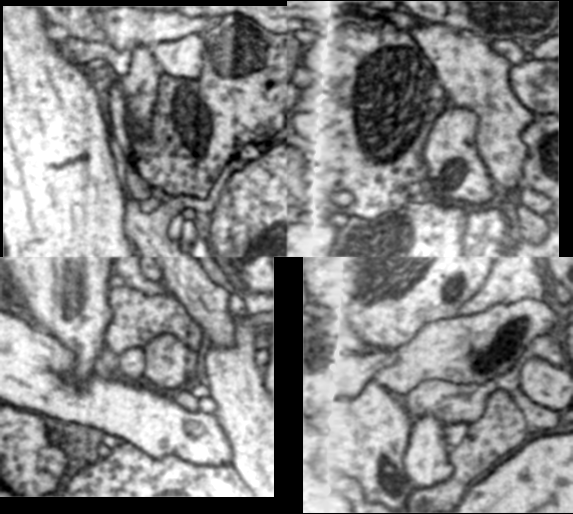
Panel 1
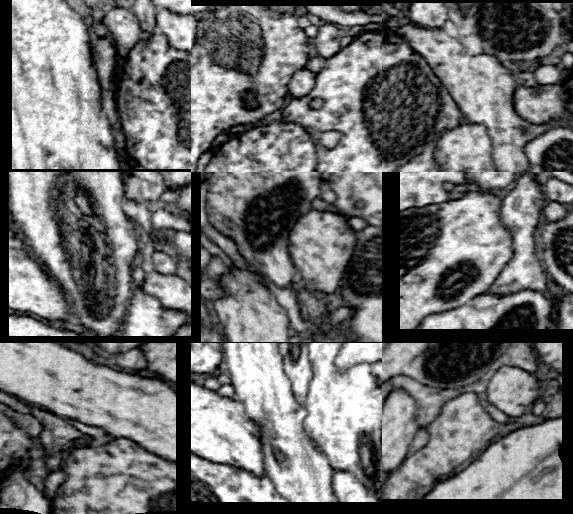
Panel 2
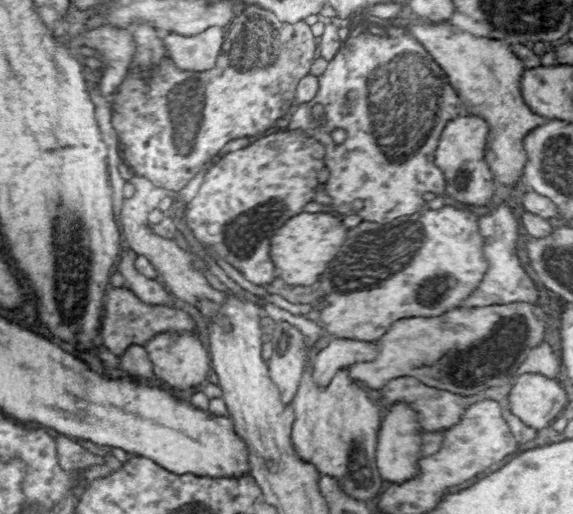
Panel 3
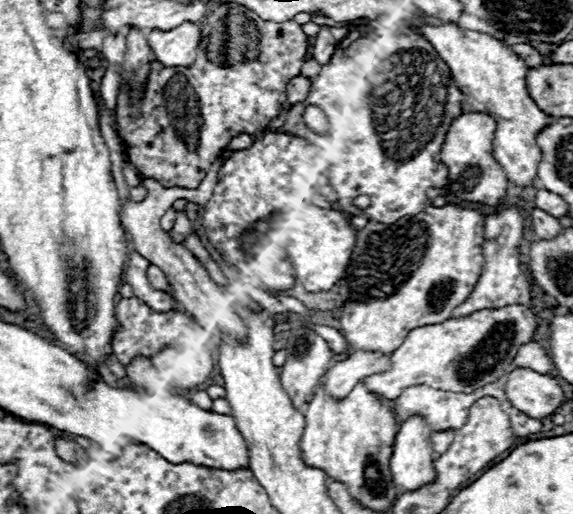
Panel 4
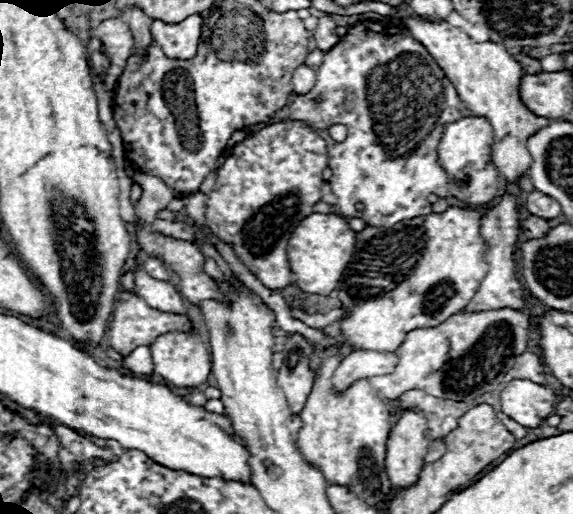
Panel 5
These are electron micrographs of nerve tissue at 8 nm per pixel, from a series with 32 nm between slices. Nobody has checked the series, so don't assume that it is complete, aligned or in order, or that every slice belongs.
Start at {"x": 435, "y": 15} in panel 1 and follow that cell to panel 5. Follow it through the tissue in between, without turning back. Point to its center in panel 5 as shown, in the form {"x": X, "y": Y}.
{"x": 428, "y": 1}

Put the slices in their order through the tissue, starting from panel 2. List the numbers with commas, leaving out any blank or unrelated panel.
2, 5, 3, 4, 1

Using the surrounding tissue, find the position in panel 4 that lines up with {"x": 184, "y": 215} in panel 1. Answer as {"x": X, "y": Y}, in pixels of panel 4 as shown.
{"x": 178, "y": 205}

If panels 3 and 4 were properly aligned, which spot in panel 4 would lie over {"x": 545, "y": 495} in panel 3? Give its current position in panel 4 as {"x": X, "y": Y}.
{"x": 547, "y": 484}

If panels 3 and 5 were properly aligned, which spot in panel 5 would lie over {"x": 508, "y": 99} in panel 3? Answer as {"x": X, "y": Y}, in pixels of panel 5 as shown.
{"x": 510, "y": 102}

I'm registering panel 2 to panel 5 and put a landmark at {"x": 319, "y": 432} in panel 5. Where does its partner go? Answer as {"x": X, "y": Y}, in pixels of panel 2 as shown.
{"x": 323, "y": 421}

